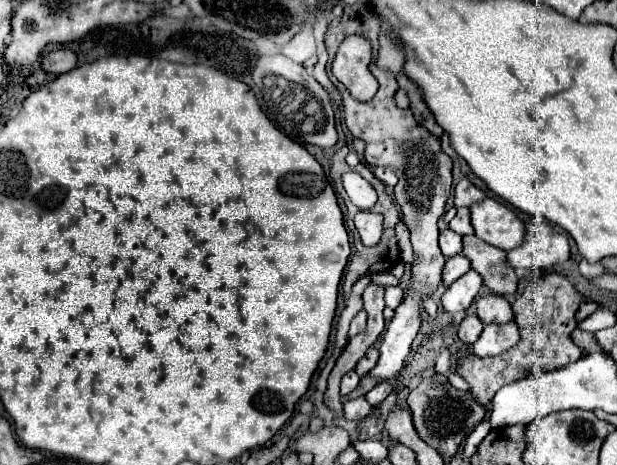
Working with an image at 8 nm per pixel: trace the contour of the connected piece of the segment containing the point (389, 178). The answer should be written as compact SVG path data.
M372 167L372 173L386 185L386 189L394 189L394 185L398 183L398 177L396 173L390 169L390 167Z

